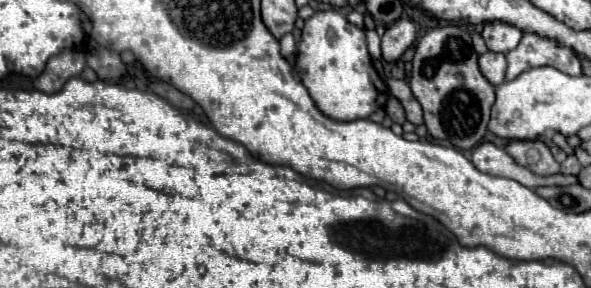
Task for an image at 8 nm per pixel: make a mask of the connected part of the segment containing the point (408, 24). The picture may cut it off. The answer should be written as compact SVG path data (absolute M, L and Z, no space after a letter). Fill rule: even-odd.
M400 19L392 23L382 35L382 59L392 63L402 57L402 53L414 43L416 27L410 19Z

